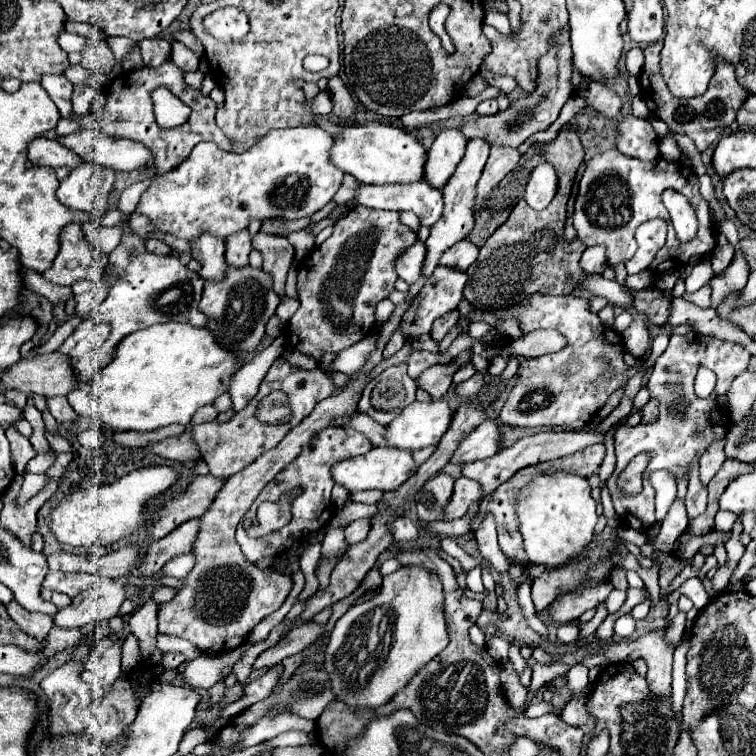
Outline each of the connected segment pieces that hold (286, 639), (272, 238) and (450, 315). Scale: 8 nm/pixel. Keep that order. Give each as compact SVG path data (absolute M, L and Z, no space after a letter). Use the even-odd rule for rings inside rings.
M315 622L299 624L289 634L285 634L273 648L261 652L259 658L255 660L253 668L255 670L259 670L259 668L271 668L271 666L279 664L281 660L285 660L287 656L303 652L305 648L309 648L311 644L315 644L323 636L323 632L325 632L325 626L321 626L321 624L315 624Z
M257 232L253 236L253 248L263 254L263 270L273 276L273 288L279 296L285 294L285 276L295 256L293 246L285 236Z
M455 310L455 312L447 312L447 316L441 316L439 320L435 320L433 328L431 328L431 340L441 342L453 330L453 326L459 320L459 316L461 316L459 310Z

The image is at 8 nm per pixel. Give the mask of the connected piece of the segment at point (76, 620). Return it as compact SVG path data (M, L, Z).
M95 576L95 584L73 598L67 608L55 614L55 626L61 628L81 628L85 624L95 624L99 620L109 620L117 616L121 602L125 600L125 584L117 578Z

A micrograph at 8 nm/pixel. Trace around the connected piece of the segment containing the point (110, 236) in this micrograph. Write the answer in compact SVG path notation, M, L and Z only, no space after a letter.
M113 226L113 228L99 228L99 230L95 230L95 232L91 232L89 234L89 240L95 244L95 246L99 246L103 252L113 252L117 246L119 246L119 242L121 242L121 238L123 238L123 228L119 228L119 226Z

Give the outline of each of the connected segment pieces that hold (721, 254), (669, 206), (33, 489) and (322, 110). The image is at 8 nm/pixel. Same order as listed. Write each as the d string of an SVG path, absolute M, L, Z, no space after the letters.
M728 243L717 246L711 257L711 265L715 275L719 275L731 263L734 256L734 247Z
M667 189L662 194L662 201L671 216L677 238L681 242L693 240L693 236L697 234L697 214L695 208L689 204L689 200L683 198L683 194Z
M25 474L25 482L23 482L23 488L21 488L19 502L25 502L25 500L33 498L47 482L49 482L47 474Z
M321 90L313 100L311 100L311 110L315 110L317 114L331 114L333 110L333 102L331 102L331 94L325 90Z

